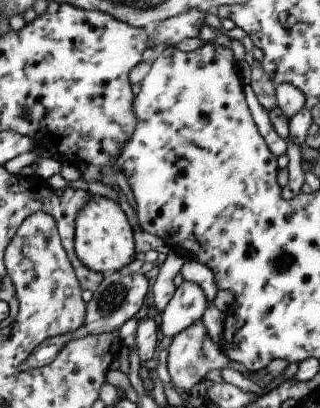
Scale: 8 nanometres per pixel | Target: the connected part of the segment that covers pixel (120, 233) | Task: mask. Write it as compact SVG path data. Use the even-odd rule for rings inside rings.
M91 195L90 200L79 210L74 221L74 250L77 258L90 270L103 275L121 271L135 260L134 230L117 201Z

